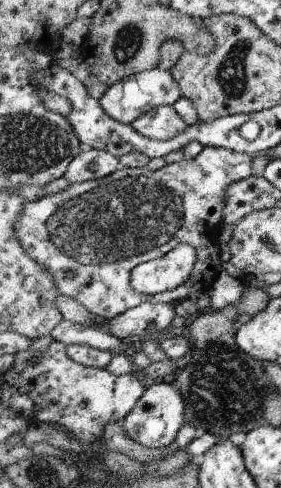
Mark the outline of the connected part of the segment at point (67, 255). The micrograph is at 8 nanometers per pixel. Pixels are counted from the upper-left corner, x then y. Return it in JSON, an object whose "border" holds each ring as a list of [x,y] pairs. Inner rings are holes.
{"border":[[[204,146],[198,156],[174,164],[167,163],[156,171],[143,168],[125,168],[103,179],[78,183],[60,194],[46,195],[30,201],[17,224],[18,240],[40,264],[52,272],[58,288],[64,295],[84,305],[95,318],[112,320],[144,303],[176,304],[188,300],[192,294],[205,292],[215,283],[224,270],[218,258],[218,228],[222,224],[222,208],[225,208],[226,192],[240,180],[252,174],[252,156],[216,146]],[[182,244],[190,244],[198,250],[198,262],[186,284],[173,291],[147,295],[138,292],[132,284],[133,270],[146,261],[169,255]]]}

